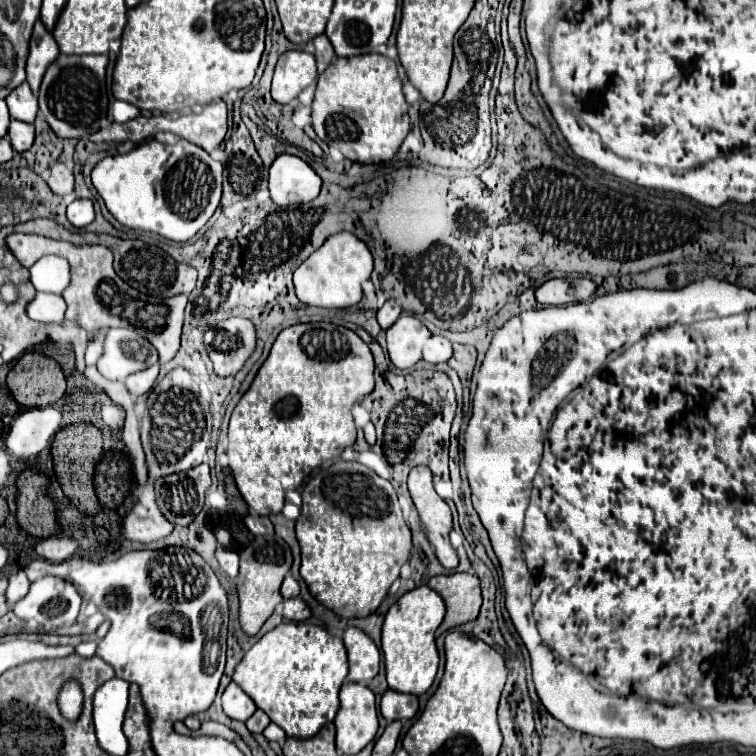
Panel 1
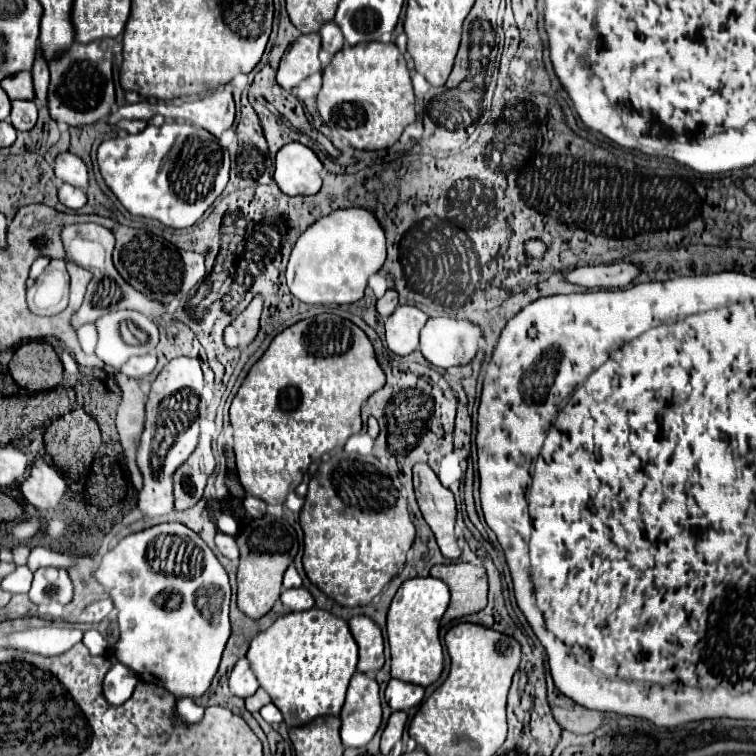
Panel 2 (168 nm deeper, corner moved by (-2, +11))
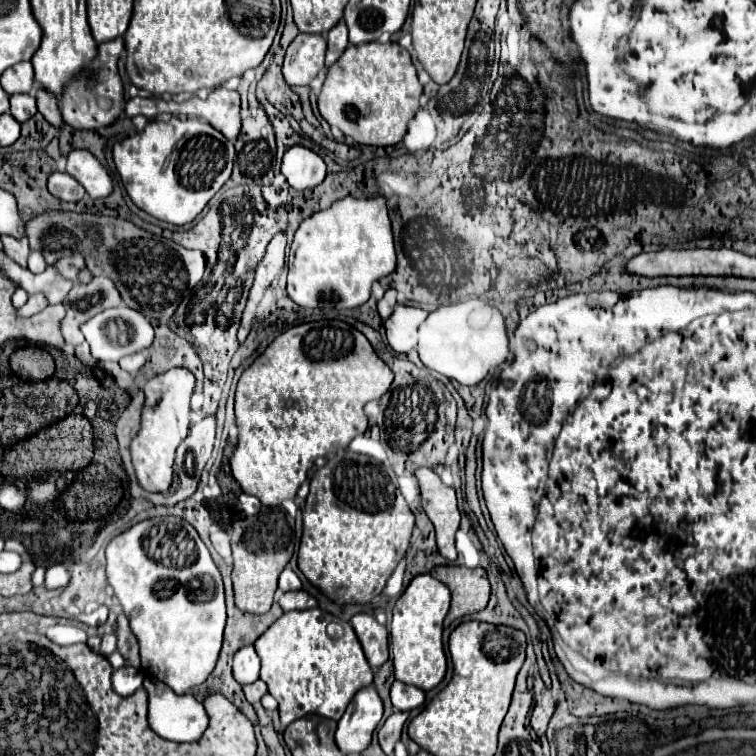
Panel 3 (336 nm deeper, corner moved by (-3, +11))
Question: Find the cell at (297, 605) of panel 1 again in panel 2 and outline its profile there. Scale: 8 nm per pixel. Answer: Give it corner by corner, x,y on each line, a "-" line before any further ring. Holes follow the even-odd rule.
298,587
298,589
284,589
280,595
280,601
290,607
292,611
308,611
314,607
314,597
310,595
308,589

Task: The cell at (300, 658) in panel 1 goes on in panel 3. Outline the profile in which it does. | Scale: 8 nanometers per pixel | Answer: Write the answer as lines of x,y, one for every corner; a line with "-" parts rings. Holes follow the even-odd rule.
321,609
289,611
255,641
255,651
261,657
261,679
279,703
283,727
309,713
339,721
353,695
373,683
373,671
367,665
355,631
349,623
339,621
343,635
333,637
327,631
333,621
335,617

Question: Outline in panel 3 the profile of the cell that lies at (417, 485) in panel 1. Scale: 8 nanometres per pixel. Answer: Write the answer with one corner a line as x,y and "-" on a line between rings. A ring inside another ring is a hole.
417,469
415,475
421,487
421,505
437,531
439,553
447,561
455,561
455,531
461,521
455,489
447,487
431,469

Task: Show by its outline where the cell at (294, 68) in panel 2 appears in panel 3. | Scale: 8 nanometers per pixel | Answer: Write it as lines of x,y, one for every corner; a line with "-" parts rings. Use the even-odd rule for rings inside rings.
299,35
287,49
283,77
287,85
309,85
325,67
327,41
321,35

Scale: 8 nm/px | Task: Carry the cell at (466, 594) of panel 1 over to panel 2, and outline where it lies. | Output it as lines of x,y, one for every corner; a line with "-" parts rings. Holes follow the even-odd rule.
446,563
434,565
430,575
444,581
450,589
450,605
442,617
442,625
448,625
454,619
460,619
470,613
478,613
486,607
486,571
472,563

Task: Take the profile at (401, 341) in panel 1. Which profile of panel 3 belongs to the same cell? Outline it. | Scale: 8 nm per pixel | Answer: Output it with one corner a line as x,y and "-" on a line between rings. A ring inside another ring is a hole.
397,305
393,315
385,321
387,343
397,353
407,353
417,347
417,331
429,313
419,307

